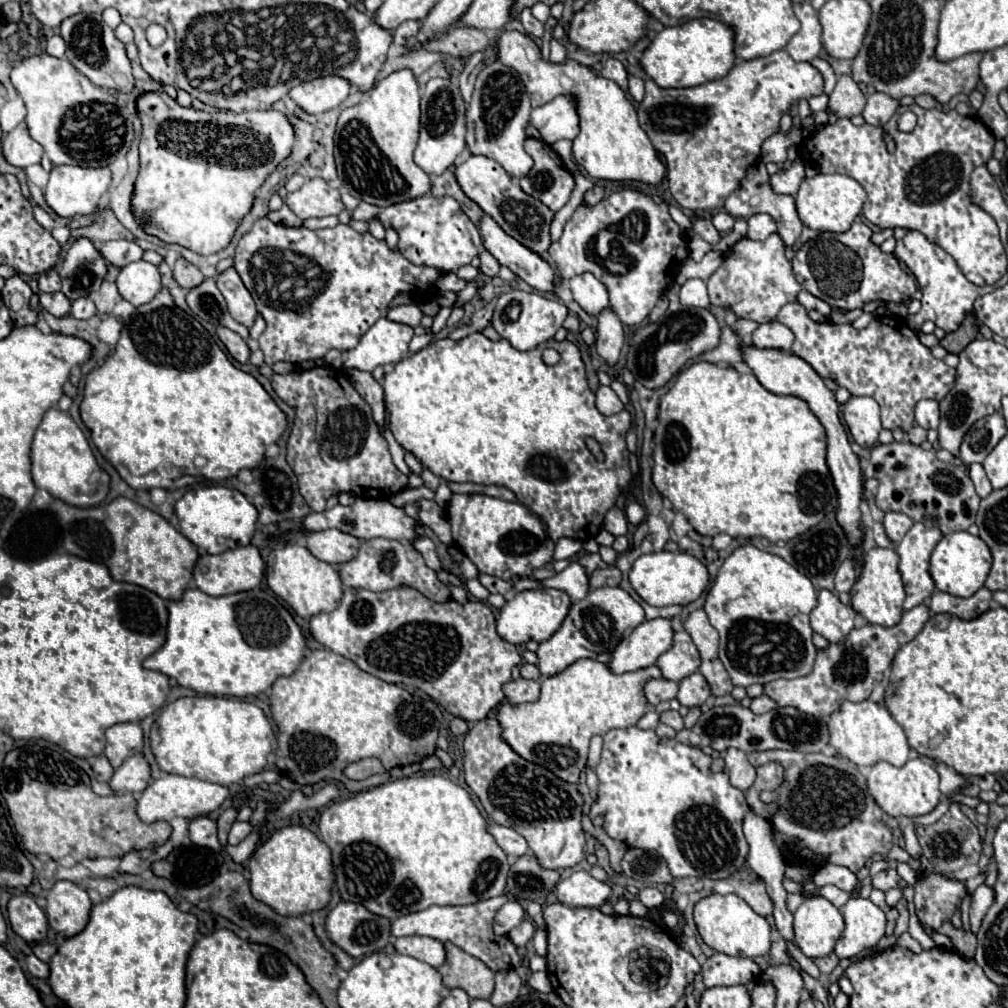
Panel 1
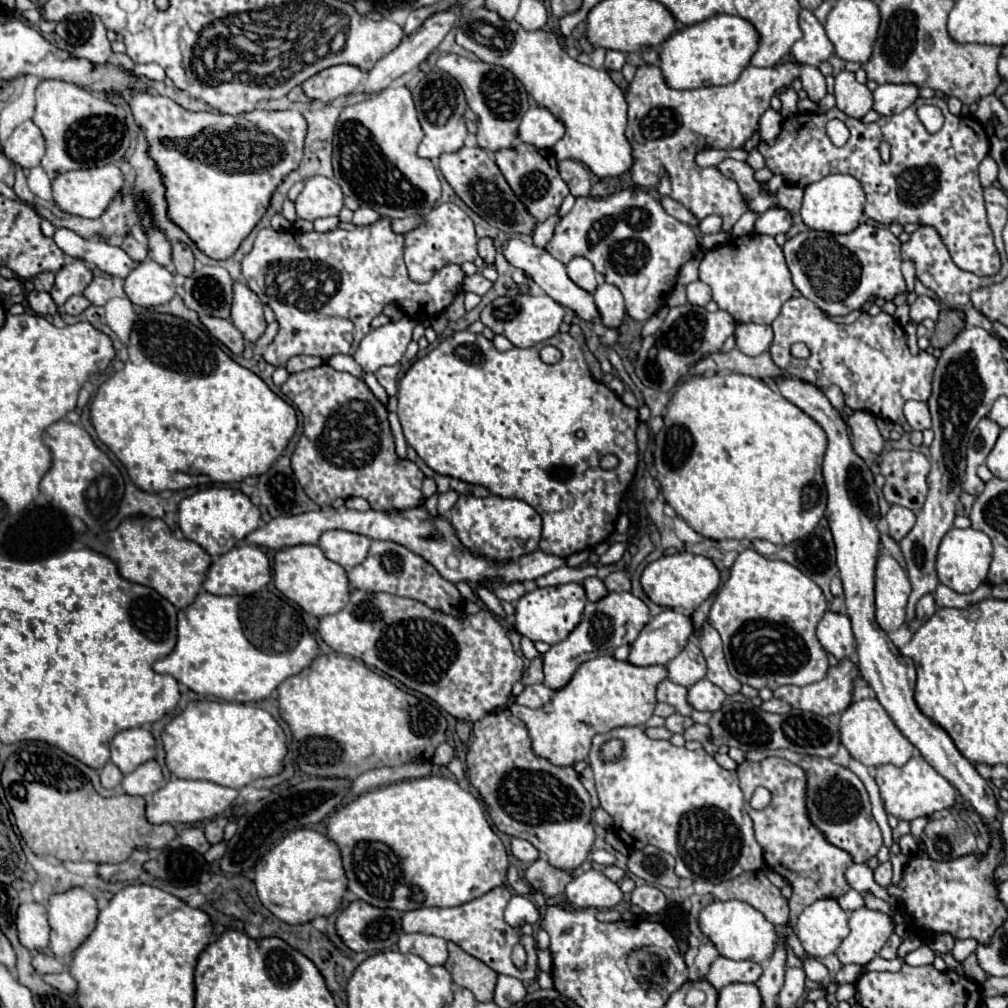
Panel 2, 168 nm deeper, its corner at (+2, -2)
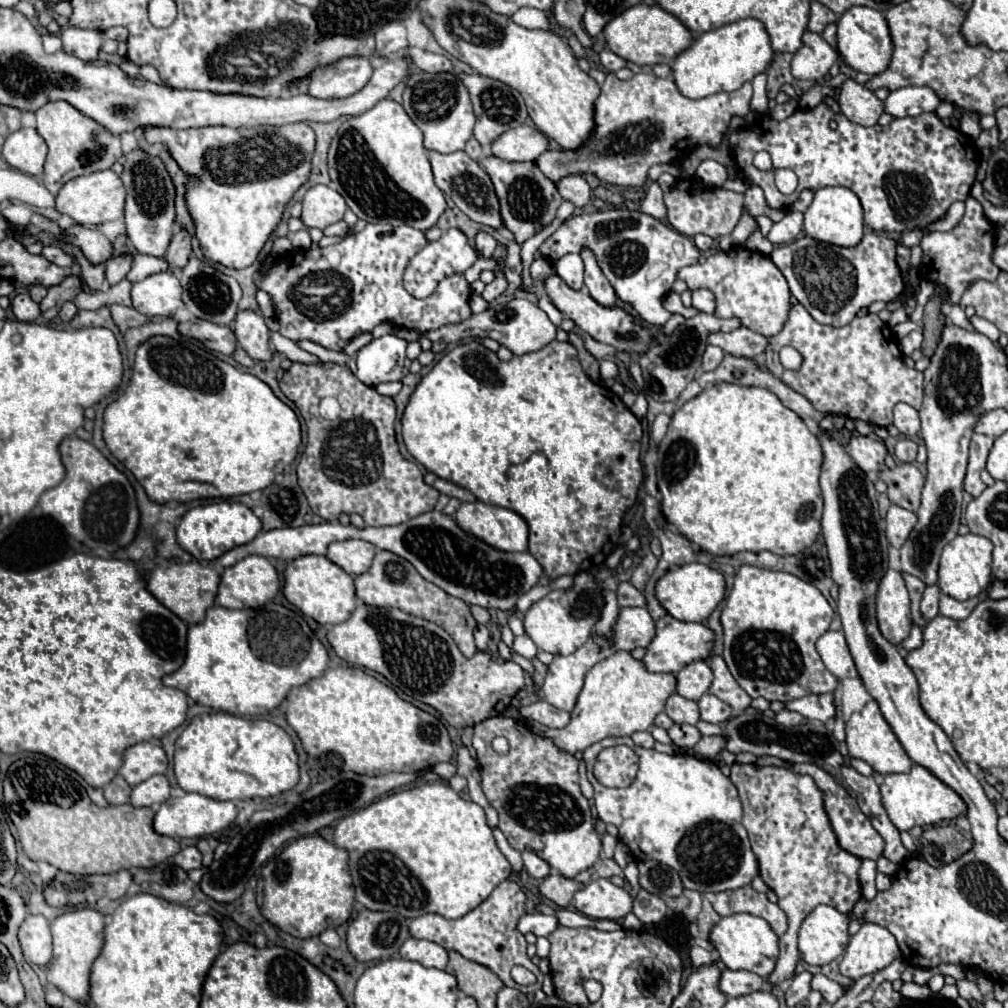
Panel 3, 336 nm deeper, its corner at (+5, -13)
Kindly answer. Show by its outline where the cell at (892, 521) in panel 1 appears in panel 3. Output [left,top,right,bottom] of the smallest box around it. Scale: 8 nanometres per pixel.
[886,504,916,548]

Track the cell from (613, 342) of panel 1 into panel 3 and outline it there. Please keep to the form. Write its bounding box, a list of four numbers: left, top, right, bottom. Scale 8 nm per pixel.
[580,250,616,306]

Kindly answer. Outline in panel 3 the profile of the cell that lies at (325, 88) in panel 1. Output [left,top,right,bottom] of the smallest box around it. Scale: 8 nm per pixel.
[310,56,374,98]

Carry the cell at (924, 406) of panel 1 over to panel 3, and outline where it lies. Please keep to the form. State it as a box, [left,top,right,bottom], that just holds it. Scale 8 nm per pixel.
[894,402,920,436]

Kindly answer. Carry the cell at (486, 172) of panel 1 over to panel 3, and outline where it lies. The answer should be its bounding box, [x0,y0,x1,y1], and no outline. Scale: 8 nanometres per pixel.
[428,150,502,228]

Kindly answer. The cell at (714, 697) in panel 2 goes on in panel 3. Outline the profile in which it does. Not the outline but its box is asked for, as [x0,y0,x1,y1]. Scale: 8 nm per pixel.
[698,694,732,724]

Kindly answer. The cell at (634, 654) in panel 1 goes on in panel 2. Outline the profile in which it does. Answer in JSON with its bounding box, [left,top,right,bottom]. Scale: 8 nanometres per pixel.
[627,609,693,665]

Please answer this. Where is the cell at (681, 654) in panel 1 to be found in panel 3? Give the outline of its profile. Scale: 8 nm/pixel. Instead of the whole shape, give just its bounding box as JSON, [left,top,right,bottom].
[678,660,712,700]

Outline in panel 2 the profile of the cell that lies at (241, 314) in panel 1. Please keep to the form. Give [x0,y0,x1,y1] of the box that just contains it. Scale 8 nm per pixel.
[231,283,267,341]

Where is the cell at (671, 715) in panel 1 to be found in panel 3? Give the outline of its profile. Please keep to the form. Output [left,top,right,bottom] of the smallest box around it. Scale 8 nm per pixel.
[668,724,702,748]

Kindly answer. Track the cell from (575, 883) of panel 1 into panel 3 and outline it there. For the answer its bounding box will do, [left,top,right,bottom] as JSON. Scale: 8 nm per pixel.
[574,878,634,922]

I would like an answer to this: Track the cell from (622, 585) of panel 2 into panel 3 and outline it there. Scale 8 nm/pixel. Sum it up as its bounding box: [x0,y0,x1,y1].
[618,582,646,606]

